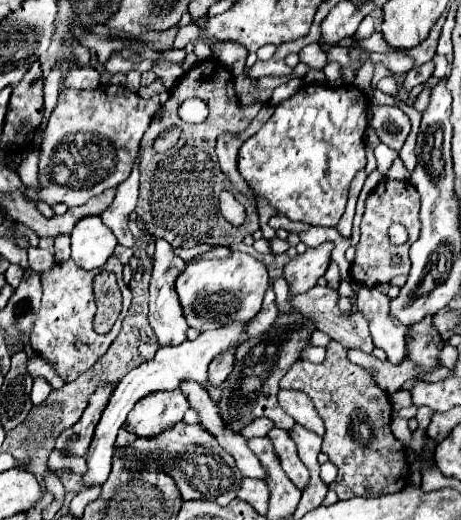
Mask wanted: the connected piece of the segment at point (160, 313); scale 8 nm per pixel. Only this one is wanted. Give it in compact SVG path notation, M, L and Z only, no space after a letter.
M157 239L155 241L155 253L153 253L153 273L151 273L151 287L149 287L149 325L153 327L159 347L165 345L179 345L187 339L187 329L189 325L185 323L181 305L177 303L177 293L173 289L175 277L181 273L181 267L185 265L185 261L181 261L181 257L177 257L173 253L173 247L165 241L165 239Z

